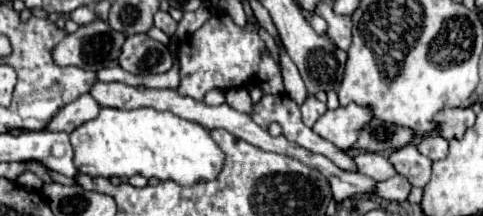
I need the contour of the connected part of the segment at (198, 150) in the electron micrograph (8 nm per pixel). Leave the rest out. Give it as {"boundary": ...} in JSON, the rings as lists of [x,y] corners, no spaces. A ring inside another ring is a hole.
{"boundary":[[[102,107],[96,119],[82,123],[70,133],[70,143],[74,147],[76,169],[92,177],[116,175],[128,179],[142,175],[160,181],[172,179],[178,185],[190,187],[200,181],[214,181],[224,167],[224,153],[206,127],[150,107],[132,111]]]}

